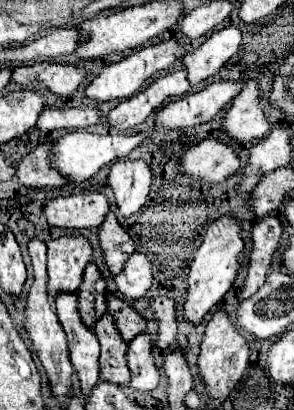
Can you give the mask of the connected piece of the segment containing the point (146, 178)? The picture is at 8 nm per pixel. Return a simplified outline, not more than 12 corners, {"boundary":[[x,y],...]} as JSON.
{"boundary":[[143,160],[115,162],[107,174],[119,214],[139,212],[151,188]]}

